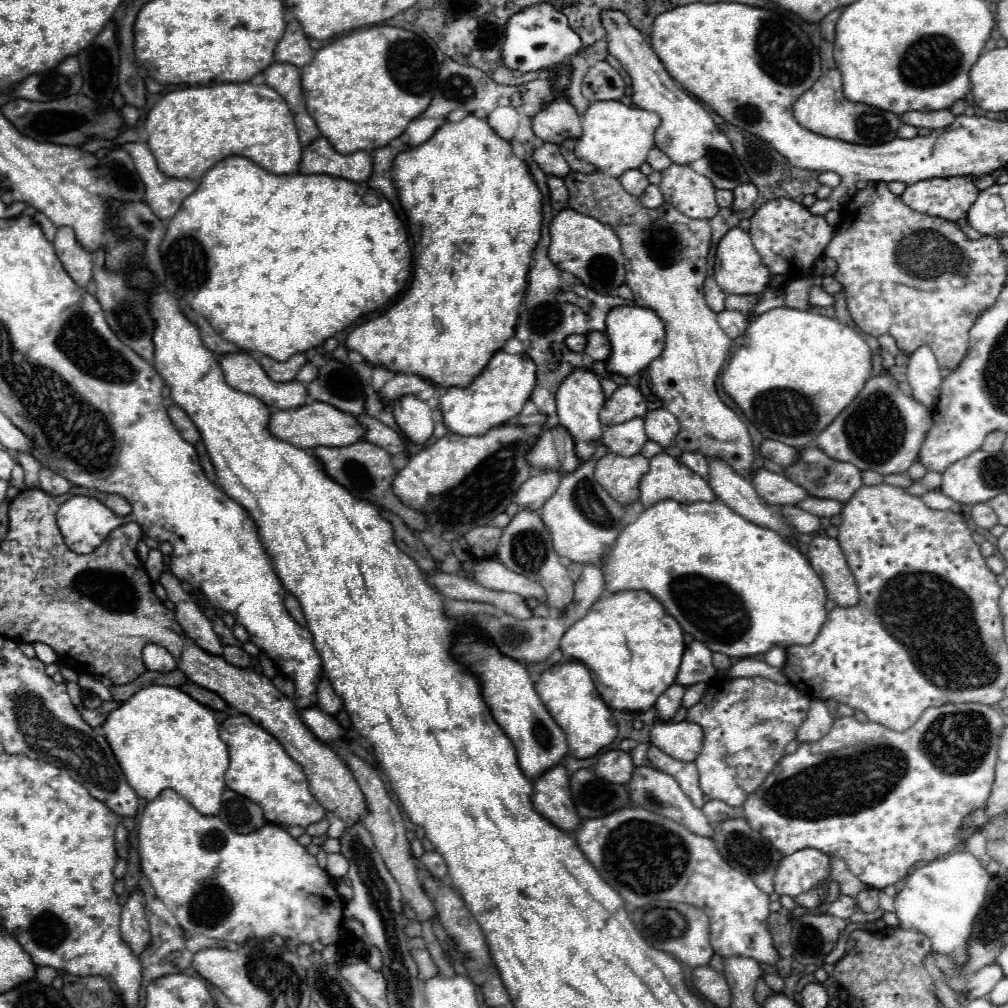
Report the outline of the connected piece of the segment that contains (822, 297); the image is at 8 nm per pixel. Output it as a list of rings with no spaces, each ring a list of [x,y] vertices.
[[[812,286],[810,304],[812,306],[834,306],[834,298],[828,292],[824,292],[820,286]]]

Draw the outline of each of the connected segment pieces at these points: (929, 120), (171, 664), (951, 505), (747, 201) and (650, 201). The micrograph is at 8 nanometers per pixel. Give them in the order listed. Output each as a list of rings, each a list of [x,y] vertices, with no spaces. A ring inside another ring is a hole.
[[[932,110],[932,112],[906,112],[900,116],[900,120],[904,124],[910,124],[910,126],[916,126],[916,128],[930,128],[930,130],[936,130],[936,128],[944,128],[948,124],[954,122],[954,114],[950,110]]]
[[[156,644],[144,646],[142,658],[144,658],[144,664],[148,670],[170,672],[176,668],[176,660],[172,658],[172,654],[168,654],[168,650],[164,650],[162,646],[156,646]]]
[[[926,492],[922,496],[922,502],[932,508],[932,510],[952,510],[952,512],[960,512],[960,504],[954,502],[952,498],[944,496],[942,492]]]
[[[752,182],[740,184],[734,190],[734,204],[732,204],[732,208],[740,210],[740,212],[748,210],[756,202],[756,198],[758,198],[758,190],[756,190],[756,186]]]
[[[650,184],[650,186],[644,190],[644,194],[640,196],[640,202],[642,202],[646,208],[658,208],[658,206],[664,202],[660,188],[654,186],[654,184]]]

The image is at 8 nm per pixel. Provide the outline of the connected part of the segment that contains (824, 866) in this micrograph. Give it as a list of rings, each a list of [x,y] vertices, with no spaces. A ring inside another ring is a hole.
[[[814,848],[798,850],[790,856],[784,856],[774,874],[774,890],[776,894],[798,896],[818,886],[828,886],[828,894],[824,902],[832,902],[838,898],[840,888],[838,882],[830,880],[830,858]]]

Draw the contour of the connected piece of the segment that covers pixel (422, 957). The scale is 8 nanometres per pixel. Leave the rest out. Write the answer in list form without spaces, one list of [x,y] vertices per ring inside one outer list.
[[[412,950],[412,956],[418,964],[418,978],[420,982],[426,982],[434,976],[438,976],[438,966],[434,964],[432,956],[428,954],[428,950]]]

